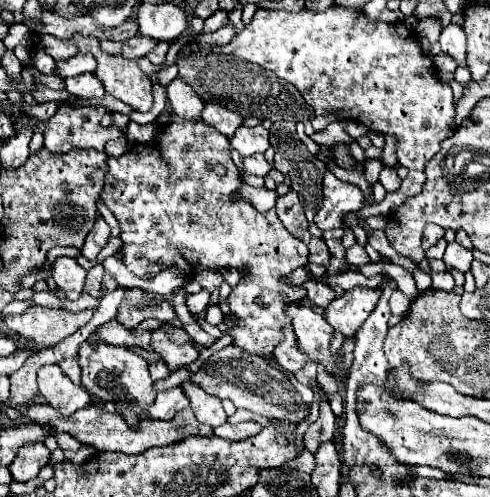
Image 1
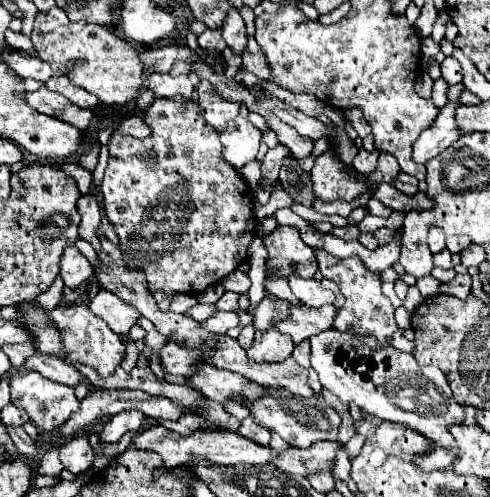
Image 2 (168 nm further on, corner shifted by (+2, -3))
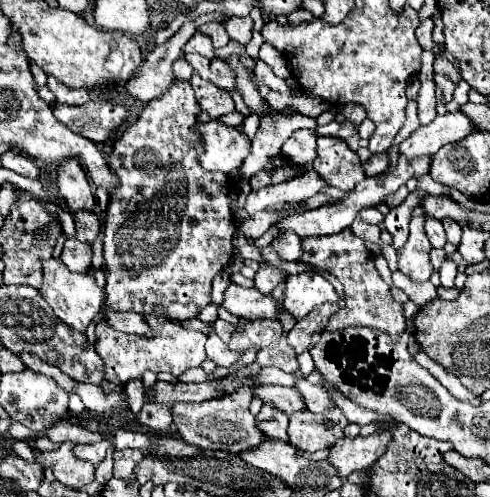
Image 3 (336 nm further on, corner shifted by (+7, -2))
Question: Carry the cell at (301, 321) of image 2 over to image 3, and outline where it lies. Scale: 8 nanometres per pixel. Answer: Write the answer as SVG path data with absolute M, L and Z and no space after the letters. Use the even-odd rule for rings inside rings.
M235 283L225 289L221 307L247 321L277 319L277 303L273 297L261 297L257 289L243 289Z

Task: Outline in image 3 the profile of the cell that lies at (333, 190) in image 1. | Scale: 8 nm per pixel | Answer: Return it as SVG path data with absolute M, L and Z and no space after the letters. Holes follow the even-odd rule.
M319 137L313 169L333 187L351 191L365 179L359 155L339 137Z

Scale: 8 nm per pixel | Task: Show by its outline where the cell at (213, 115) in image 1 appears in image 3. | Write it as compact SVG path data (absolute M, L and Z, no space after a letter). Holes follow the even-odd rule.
M193 73L191 79L191 87L195 91L197 97L197 105L199 105L199 121L213 121L221 115L233 113L235 111L235 101L229 93L225 93L223 89L217 89L217 85L213 85L211 81L201 79L197 73Z

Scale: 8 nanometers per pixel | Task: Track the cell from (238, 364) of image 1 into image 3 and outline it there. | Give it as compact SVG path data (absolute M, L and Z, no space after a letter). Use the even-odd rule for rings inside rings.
M311 411L293 413L289 417L289 443L297 445L303 451L315 453L319 449L329 449L343 437L343 431L333 423L325 423L323 417L317 417Z

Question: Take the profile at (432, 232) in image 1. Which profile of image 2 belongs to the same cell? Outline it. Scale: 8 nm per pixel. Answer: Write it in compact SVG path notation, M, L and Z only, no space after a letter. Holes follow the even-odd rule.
M430 228L428 232L428 246L432 252L440 252L446 248L446 236L442 228Z

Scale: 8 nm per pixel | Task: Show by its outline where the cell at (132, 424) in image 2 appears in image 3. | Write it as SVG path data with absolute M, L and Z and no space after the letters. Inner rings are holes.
M105 437L103 441L93 443L93 445L75 445L73 455L75 455L79 461L89 461L93 467L97 467L97 465L105 459L105 451L107 451L109 447L111 447L111 439Z

